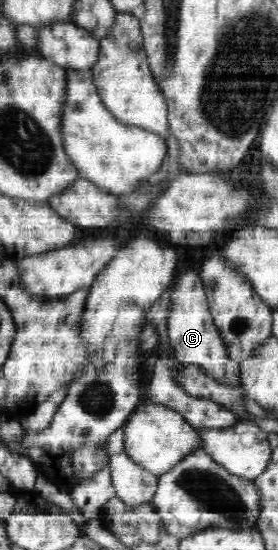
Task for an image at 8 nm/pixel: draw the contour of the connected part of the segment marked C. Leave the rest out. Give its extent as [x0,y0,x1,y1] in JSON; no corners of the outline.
[167,267,240,386]

